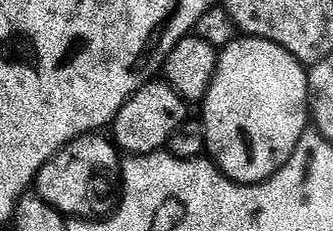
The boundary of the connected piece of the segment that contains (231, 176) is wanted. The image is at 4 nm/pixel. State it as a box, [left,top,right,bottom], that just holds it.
[203,36,310,184]

